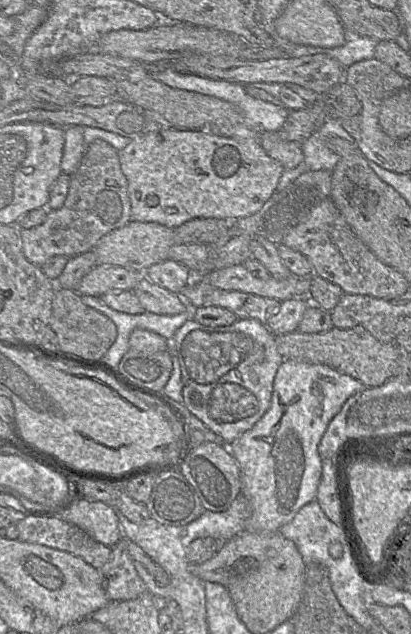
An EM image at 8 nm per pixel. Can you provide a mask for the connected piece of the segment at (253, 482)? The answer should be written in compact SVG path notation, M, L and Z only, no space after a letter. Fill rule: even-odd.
M284 360L281 363L274 378L269 408L250 430L228 446L240 469L241 492L250 505L250 517L244 531L277 532L294 518L302 506L315 500L322 472L318 444L329 422L346 400L366 388L369 387L326 365L297 360Z

